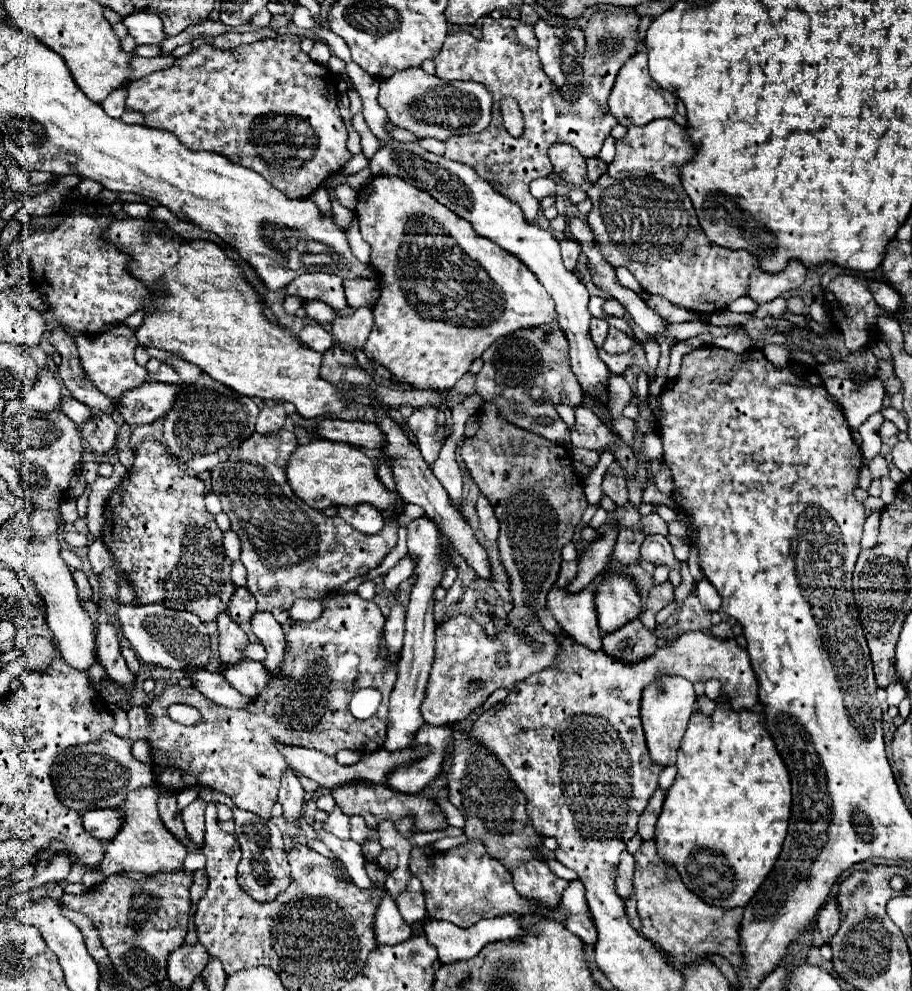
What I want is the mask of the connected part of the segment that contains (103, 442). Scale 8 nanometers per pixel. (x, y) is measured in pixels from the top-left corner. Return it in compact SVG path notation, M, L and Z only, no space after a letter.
M97 414L93 416L91 422L81 426L81 434L85 436L93 454L99 460L103 460L103 456L107 456L115 448L117 432L119 432L119 426L115 424L111 414Z

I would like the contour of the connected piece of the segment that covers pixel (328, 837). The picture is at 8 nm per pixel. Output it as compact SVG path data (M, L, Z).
M319 828L317 830L317 838L331 850L335 852L335 856L347 866L349 876L353 878L353 882L359 888L373 888L373 882L369 880L367 872L365 872L365 856L361 852L361 846L353 840L339 840L335 834Z

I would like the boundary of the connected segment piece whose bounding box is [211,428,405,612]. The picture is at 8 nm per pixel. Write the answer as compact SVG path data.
M289 430L269 434L255 432L231 452L229 460L211 472L211 488L231 520L231 530L241 540L241 562L247 568L247 588L257 600L257 610L289 610L299 598L323 598L331 590L357 576L367 576L397 544L395 515L404 503L393 508L393 522L379 534L361 534L345 520L325 516L321 510L295 498L287 480L287 458L297 450L297 436Z

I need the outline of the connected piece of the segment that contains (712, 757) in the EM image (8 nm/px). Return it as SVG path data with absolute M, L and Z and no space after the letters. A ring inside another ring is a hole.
M725 694L717 698L717 708L711 716L701 712L691 714L679 752L675 764L677 778L665 796L655 826L657 852L679 870L685 886L707 904L721 908L747 906L771 872L787 834L791 814L789 770L785 770L785 762L777 754L775 742L767 732L765 716L751 710L733 712Z

